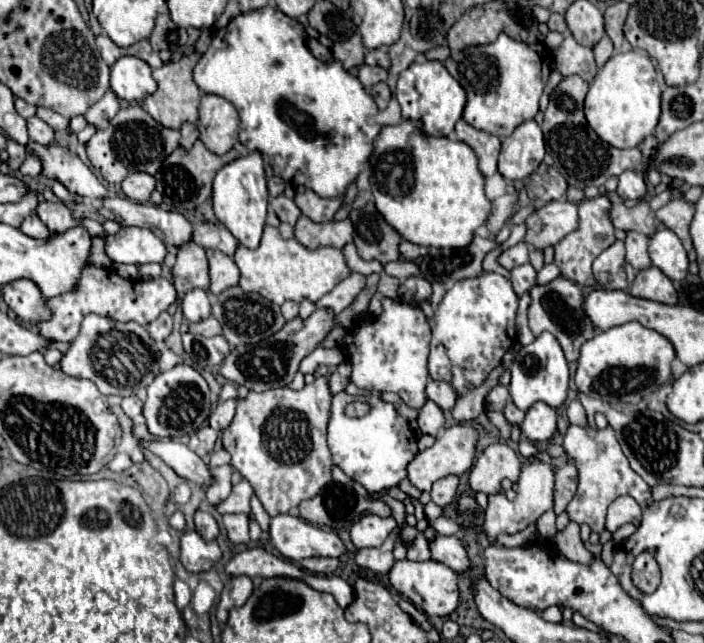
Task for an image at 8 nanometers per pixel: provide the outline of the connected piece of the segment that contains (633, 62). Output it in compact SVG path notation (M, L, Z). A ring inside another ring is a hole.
M625 36L620 50L614 48L612 58L590 82L590 90L584 102L584 114L594 132L616 148L634 148L646 138L646 148L655 149L658 141L654 129L662 114L662 92L668 88L658 62L648 56L646 50L632 46Z

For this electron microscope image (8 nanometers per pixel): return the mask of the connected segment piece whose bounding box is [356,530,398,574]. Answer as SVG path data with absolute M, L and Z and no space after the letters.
M398 530L392 532L392 536L378 548L364 548L356 554L356 562L362 566L362 568L370 568L378 574L382 572L388 572L394 564L394 556L392 556L392 562L390 562L390 554L394 550L394 536L396 536Z

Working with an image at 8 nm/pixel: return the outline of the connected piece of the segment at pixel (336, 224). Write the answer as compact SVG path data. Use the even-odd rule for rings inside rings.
M300 216L294 226L294 234L296 234L296 240L306 248L318 248L318 246L344 248L346 244L352 242L354 228L350 224L350 218L318 224L306 216Z

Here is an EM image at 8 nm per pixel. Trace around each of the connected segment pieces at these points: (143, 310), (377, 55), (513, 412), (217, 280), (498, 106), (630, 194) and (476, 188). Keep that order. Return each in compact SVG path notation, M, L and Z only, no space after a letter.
M86 264L86 268L82 268L82 276L80 276L78 284L74 286L74 290L46 300L46 306L50 308L52 318L38 322L36 330L46 340L72 342L74 336L80 330L82 318L90 312L106 316L106 318L116 320L116 322L130 322L132 320L132 322L138 322L142 326L148 326L164 310L168 310L168 306L174 304L174 302L176 302L176 288L170 280L166 280L162 276L154 278L154 280L132 282L132 280L120 278L116 272L114 272L114 278L112 278L110 270Z
M386 48L368 50L366 56L364 56L364 62L370 64L370 66L382 66L382 68L388 68L388 66L390 66L390 58L388 58Z
M508 400L506 408L504 408L504 416L506 416L506 420L508 420L510 424L522 424L522 420L524 420L524 412L518 410L512 400Z
M208 250L206 254L208 254L208 264L210 264L210 292L218 296L222 290L236 286L240 272L234 260L220 250Z
M506 34L498 36L492 44L468 46L444 62L448 72L468 94L462 118L474 128L498 138L510 136L518 124L532 120L538 114L538 100L551 74L551 65L543 43L526 44Z
M626 170L624 174L620 174L618 178L618 196L622 200L642 200L648 194L644 176L638 172L630 172Z
M402 120L400 124L392 124L392 126L384 126L376 144L374 144L374 150L372 150L372 156L370 156L370 190L374 194L374 204L378 208L378 212L382 214L382 218L408 242L412 244L422 244L422 246L436 246L436 248L464 248L472 242L472 236L474 236L474 230L478 226L484 224L484 220L488 218L490 214L490 200L484 196L484 176L480 174L478 170L478 158L474 156L474 150L468 146L468 144L462 144L460 140L456 140L453 137L444 136L428 136L424 130L422 130L422 122L420 120Z

